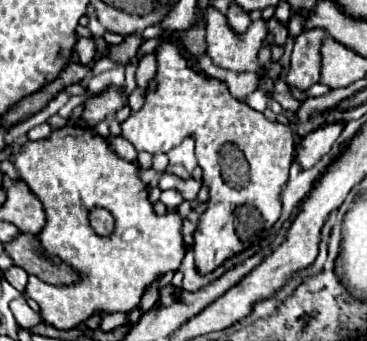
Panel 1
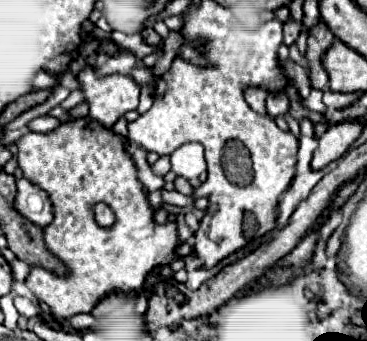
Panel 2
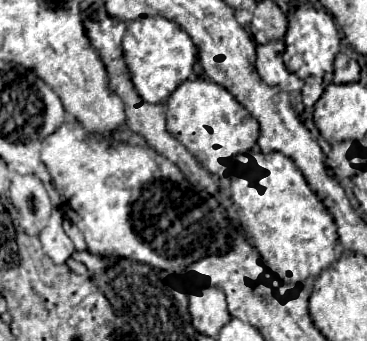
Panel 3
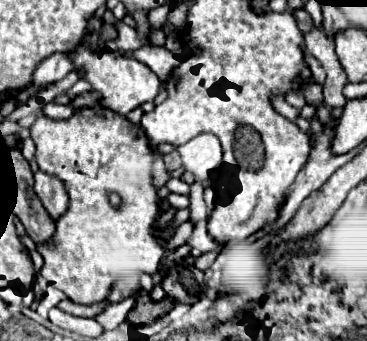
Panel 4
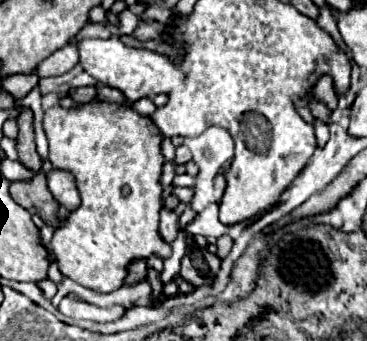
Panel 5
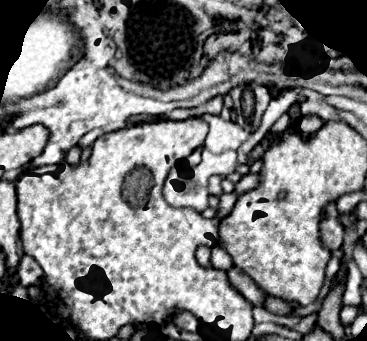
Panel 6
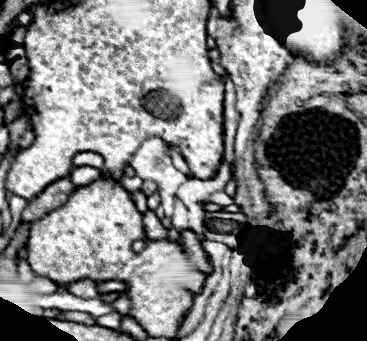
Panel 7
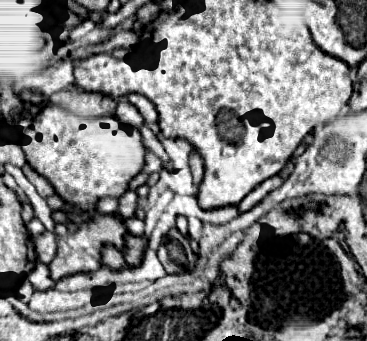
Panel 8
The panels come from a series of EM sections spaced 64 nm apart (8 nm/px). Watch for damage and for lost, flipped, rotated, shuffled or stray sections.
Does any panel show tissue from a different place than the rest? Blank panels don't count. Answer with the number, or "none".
3

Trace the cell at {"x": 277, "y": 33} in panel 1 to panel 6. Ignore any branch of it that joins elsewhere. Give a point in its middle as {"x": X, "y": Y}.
{"x": 29, "y": 271}

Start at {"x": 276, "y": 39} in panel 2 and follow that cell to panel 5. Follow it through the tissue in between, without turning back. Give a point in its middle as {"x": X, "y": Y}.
{"x": 246, "y": 53}

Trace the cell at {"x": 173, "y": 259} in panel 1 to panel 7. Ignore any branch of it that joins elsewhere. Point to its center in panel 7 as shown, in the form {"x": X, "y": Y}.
{"x": 91, "y": 235}

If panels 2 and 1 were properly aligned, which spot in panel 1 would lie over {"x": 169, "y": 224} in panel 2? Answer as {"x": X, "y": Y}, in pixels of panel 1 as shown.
{"x": 167, "y": 222}

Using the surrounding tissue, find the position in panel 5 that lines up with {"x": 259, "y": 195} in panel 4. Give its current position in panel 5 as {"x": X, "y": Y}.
{"x": 269, "y": 186}

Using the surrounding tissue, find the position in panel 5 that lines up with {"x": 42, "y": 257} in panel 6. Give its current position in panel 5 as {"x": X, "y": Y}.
{"x": 301, "y": 17}

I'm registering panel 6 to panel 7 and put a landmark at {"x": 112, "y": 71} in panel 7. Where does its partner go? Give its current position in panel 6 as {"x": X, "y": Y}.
{"x": 109, "y": 247}

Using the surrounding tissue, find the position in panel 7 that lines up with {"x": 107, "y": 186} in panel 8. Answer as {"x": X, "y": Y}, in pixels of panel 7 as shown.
{"x": 124, "y": 233}

